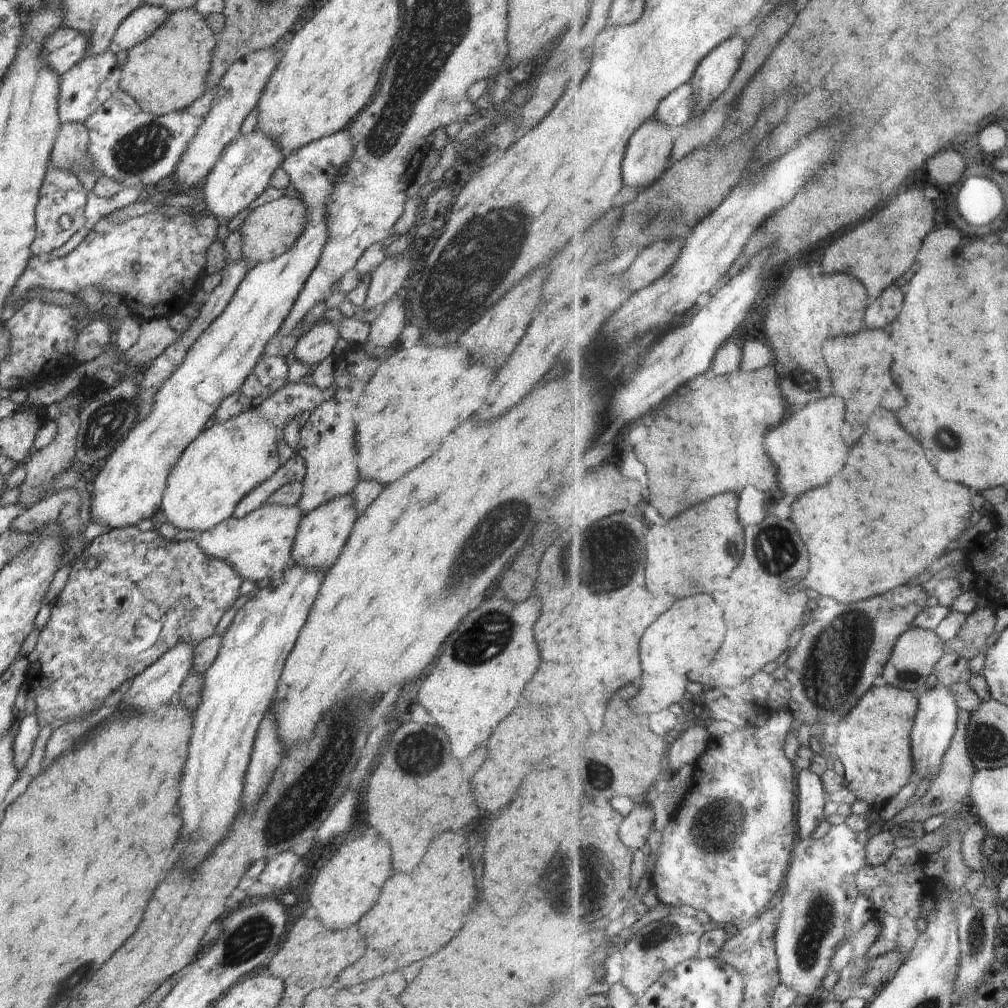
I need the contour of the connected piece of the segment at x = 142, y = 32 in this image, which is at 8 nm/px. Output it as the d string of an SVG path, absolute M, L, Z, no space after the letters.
M140 5L116 29L109 46L110 52L118 54L120 50L129 51L134 45L139 45L164 22L169 14L160 7Z

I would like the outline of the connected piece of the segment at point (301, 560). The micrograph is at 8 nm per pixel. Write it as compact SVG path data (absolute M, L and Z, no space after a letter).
M351 494L333 498L330 502L303 516L294 539L291 562L306 570L317 569L326 574L334 561L338 560L357 518L358 514L353 507Z

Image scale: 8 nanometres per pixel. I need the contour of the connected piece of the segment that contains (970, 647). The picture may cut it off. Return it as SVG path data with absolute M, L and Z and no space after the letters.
M982 608L974 612L964 628L960 631L956 640L948 645L948 651L956 652L968 660L974 660L980 650L988 644L990 636L996 632L998 626L998 614L992 608Z

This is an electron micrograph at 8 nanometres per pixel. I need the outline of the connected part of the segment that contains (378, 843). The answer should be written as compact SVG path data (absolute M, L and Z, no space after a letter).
M360 836L360 838L340 846L336 853L329 858L326 866L319 870L309 894L310 904L314 906L317 917L325 927L333 931L344 930L348 926L354 926L376 904L376 900L380 896L380 888L390 878L390 874L392 874L392 864L390 864L390 846L388 846L388 842L380 836L374 836L374 838L372 836Z

